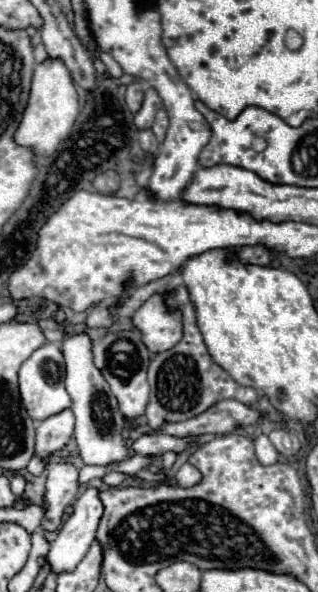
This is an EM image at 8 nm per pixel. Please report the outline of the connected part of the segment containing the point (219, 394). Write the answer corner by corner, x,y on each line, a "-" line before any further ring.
175,286
171,290
171,296
167,298
167,304
175,304
183,312
183,340
165,352
159,352
151,358
149,364
149,386
151,386
151,400
147,406
147,422
151,430
161,430
165,422
183,422
189,418
195,418
203,414
207,408
211,408
219,400
239,400
247,406
251,406
257,400
255,388
239,386
221,366
213,362
209,356
205,342
201,338
201,332
195,322
195,306
189,300
185,286

